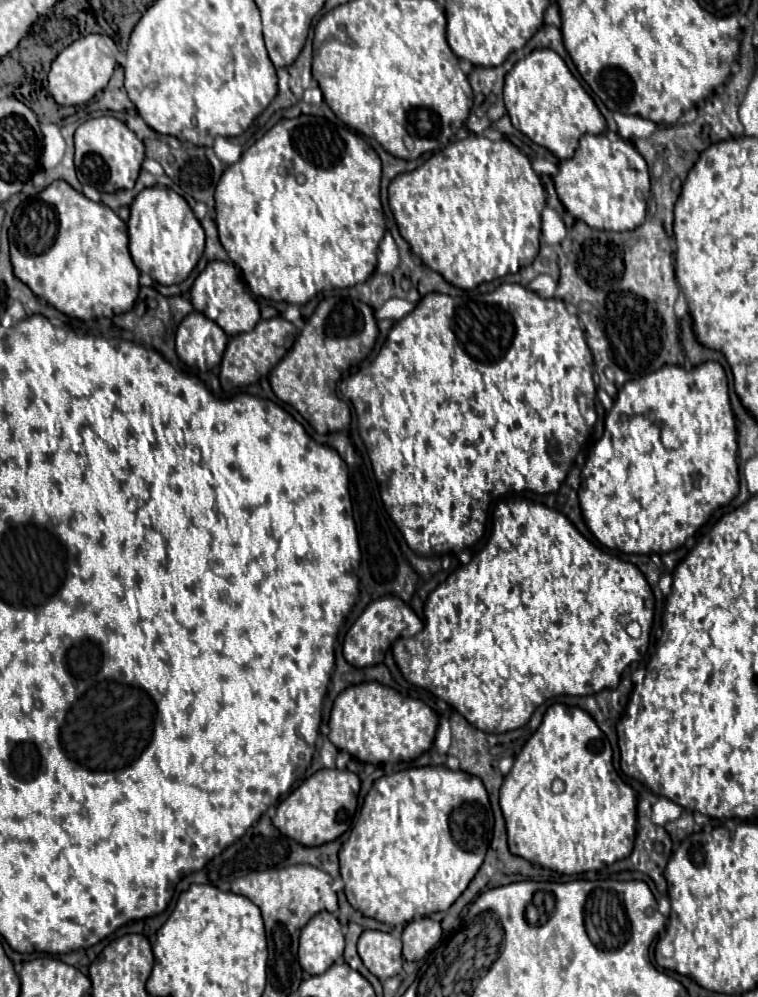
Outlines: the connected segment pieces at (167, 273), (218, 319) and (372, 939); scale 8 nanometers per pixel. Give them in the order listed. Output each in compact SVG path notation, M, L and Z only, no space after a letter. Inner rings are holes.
M147 187L133 199L129 209L129 251L137 269L149 273L151 279L161 285L185 281L205 249L205 231L187 201L175 191Z
M211 261L205 271L195 279L191 287L191 303L195 311L201 311L205 317L213 319L227 335L239 335L251 331L259 321L259 305L251 297L249 289L239 277L239 271L233 263Z
M363 931L357 943L357 951L365 967L381 981L401 973L403 955L399 937L383 931Z

